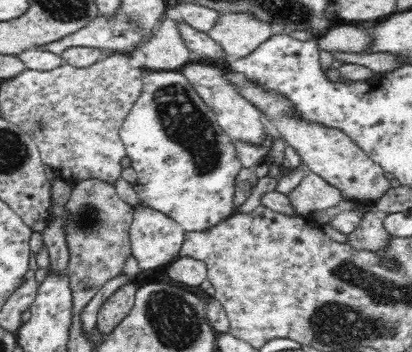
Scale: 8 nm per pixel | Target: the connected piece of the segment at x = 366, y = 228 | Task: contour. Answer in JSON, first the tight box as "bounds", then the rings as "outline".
{"bounds":[346,208,390,253],"outline":[[[368,208],[364,209],[362,223],[346,236],[346,242],[358,251],[370,253],[382,253],[386,247],[390,247],[390,235],[380,220]]]}

